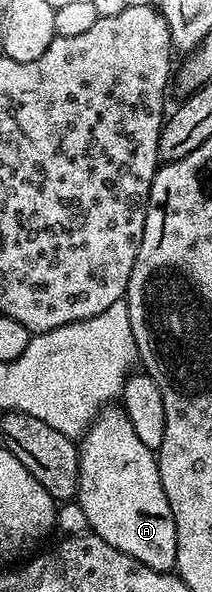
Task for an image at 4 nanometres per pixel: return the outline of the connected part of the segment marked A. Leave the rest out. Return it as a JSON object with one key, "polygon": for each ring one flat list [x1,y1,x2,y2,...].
{"polygon":[[106,406,89,424,79,443,77,460,79,481,75,503,81,506,81,511,89,522,88,530,107,541,107,545,111,545,115,550,135,557,137,563,156,571,172,572,177,565,175,517,171,513,171,505,167,505,163,481,159,481,157,456,151,449,147,449,147,445,143,445,143,441,139,441,135,428,120,406]]}

